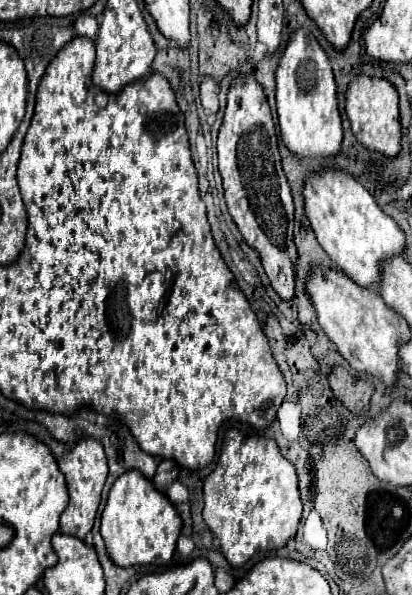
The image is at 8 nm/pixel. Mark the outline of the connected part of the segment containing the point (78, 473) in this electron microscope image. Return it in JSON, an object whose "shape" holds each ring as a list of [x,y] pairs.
{"shape":[[[96,439],[78,441],[68,455],[58,459],[58,467],[66,477],[66,489],[68,489],[68,495],[70,495],[70,503],[64,509],[64,513],[60,515],[60,533],[84,539],[94,525],[96,511],[98,511],[98,505],[100,505],[100,493],[102,493],[104,481],[108,477],[108,463],[106,463],[102,443],[96,441]]]}

